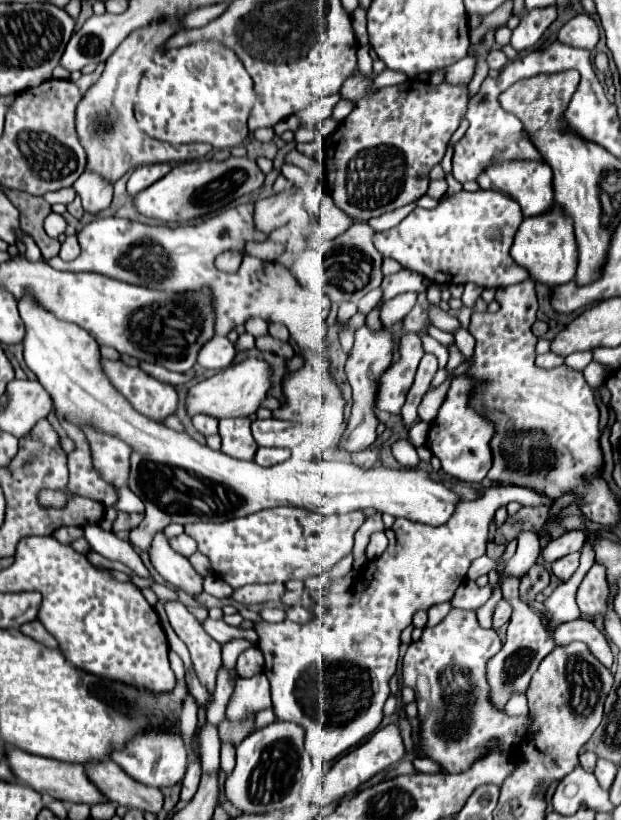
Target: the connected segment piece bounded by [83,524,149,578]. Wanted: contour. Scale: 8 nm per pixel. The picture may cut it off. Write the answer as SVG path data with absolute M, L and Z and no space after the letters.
M95 524L95 526L85 526L83 530L85 530L87 542L91 544L91 548L93 548L95 552L99 552L101 556L105 556L105 558L109 558L109 560L127 564L135 574L149 578L149 574L141 570L141 566L145 566L145 564L141 562L139 554L137 554L135 548L131 546L131 542L117 538L113 532L103 530L99 524Z

